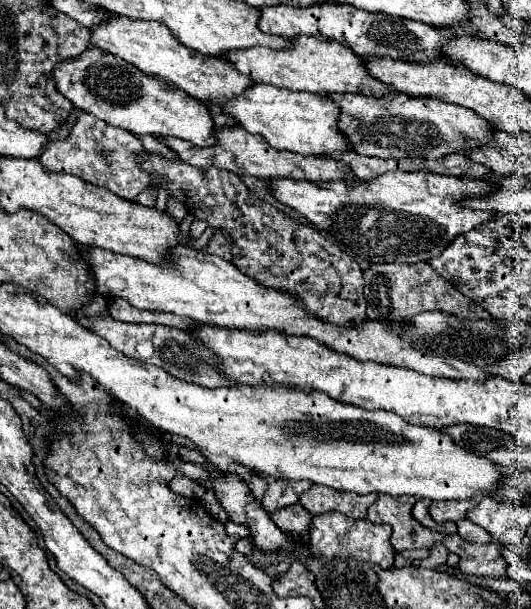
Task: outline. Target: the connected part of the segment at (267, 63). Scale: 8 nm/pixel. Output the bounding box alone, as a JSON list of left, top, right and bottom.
[227,37,397,97]

